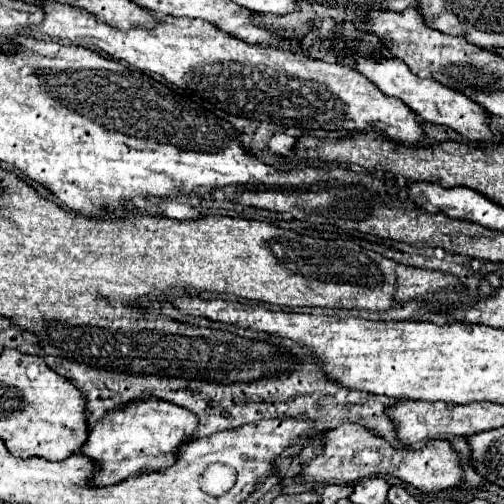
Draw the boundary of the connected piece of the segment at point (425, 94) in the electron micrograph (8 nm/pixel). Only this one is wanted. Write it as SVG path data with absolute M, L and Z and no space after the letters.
M353 55L353 57L357 61L357 71L359 73L363 73L371 83L375 83L385 95L401 99L423 121L431 121L431 123L437 123L437 125L447 125L447 127L451 127L453 131L461 133L463 137L467 137L471 141L491 141L493 139L493 131L489 127L487 111L479 103L465 97L463 93L453 91L453 89L449 89L449 87L445 87L445 85L441 85L441 83L437 83L433 79L419 79L399 59L369 61L369 59L357 57L357 55Z

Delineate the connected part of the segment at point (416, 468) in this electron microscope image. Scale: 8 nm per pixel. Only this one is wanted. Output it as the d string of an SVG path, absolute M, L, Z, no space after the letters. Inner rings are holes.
M345 423L335 427L333 431L327 431L325 439L325 449L321 455L315 457L313 445L307 445L301 449L297 455L301 461L301 475L305 481L315 481L315 483L335 483L335 485L351 485L367 477L377 477L377 475L393 475L423 493L437 493L445 489L453 489L461 483L463 475L463 463L459 453L453 449L453 445L445 439L429 441L421 449L395 449L391 447L383 437L373 433L373 429L367 429L359 423Z

